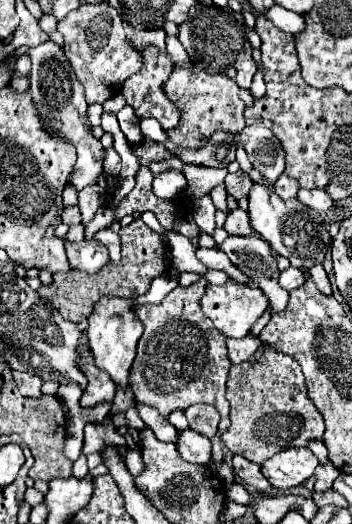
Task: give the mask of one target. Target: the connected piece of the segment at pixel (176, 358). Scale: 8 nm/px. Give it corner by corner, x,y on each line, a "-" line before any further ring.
200,278
192,286
176,286
160,304
140,304
136,306
136,316
144,324
144,334
138,340
138,354
132,364
130,372
130,390
136,396
136,402
142,402
146,406
156,408
164,418
172,410
186,410
194,404
212,404
220,412
220,416
228,416
230,404
224,396
226,392
226,378
230,370
230,358
226,348
226,336
214,328
214,324
204,316
200,308
200,296
206,292
206,280

